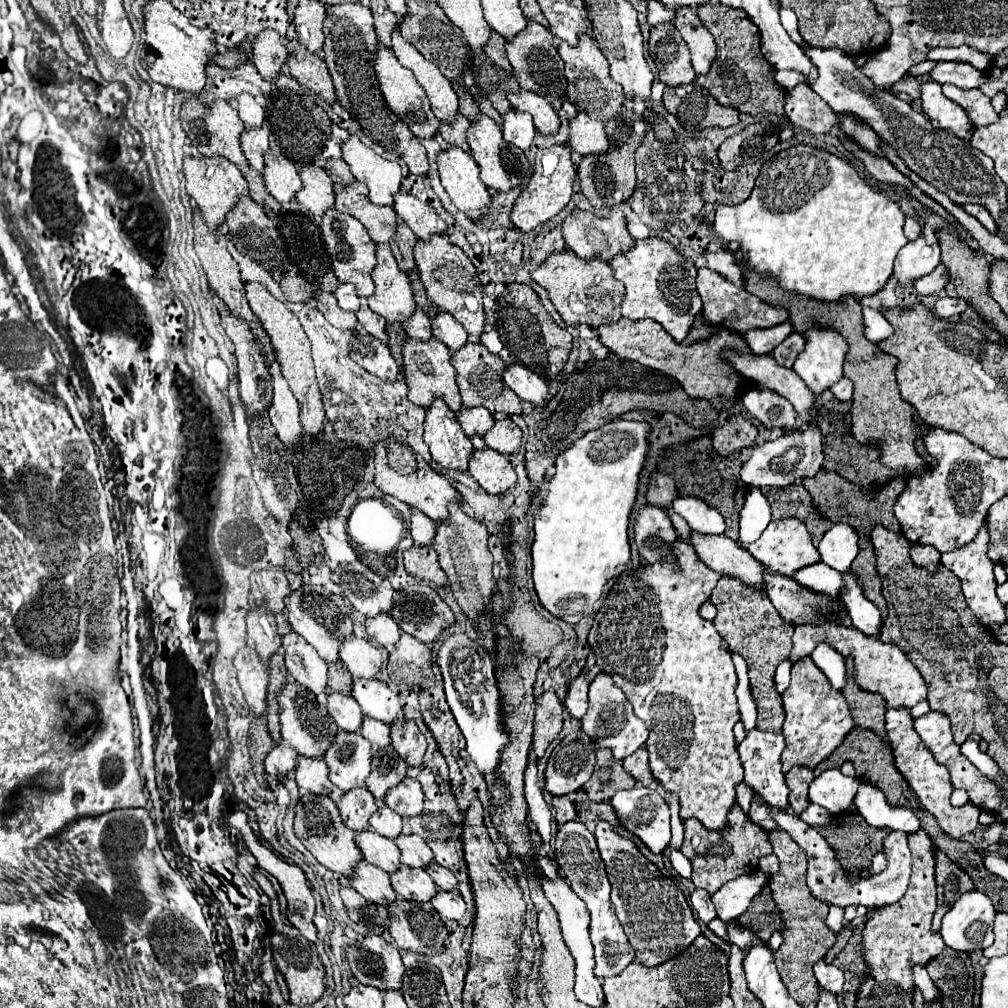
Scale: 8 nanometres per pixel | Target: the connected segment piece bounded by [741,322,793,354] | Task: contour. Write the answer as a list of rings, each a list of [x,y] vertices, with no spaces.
[[[783,322],[783,324],[771,326],[771,328],[763,328],[763,330],[755,328],[755,330],[747,330],[741,334],[747,338],[747,344],[755,354],[771,354],[771,350],[779,342],[783,342],[791,332],[793,332],[791,324]]]

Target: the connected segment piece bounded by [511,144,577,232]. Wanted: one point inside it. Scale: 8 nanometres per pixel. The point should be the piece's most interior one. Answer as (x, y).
(550, 189)

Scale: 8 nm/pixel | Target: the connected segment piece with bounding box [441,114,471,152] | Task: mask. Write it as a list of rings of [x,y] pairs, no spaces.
[[[459,114],[459,118],[457,118],[455,122],[451,122],[451,124],[443,122],[443,124],[441,124],[441,136],[443,136],[449,144],[459,146],[459,148],[463,148],[465,152],[469,152],[469,144],[467,144],[469,124],[471,124],[471,122],[469,122],[465,116]]]

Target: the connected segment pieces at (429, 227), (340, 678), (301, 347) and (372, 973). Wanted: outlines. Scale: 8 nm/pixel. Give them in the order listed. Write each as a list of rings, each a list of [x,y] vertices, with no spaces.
[[[407,192],[395,194],[395,212],[399,218],[415,232],[415,236],[423,242],[429,242],[433,234],[445,234],[447,224],[433,212],[429,204],[423,204],[415,196]]]
[[[329,664],[329,688],[333,692],[351,694],[351,686],[353,686],[353,678],[347,672],[347,668],[343,664]]]
[[[247,282],[245,288],[247,288],[249,306],[259,316],[259,320],[263,322],[263,328],[269,334],[273,348],[277,350],[277,360],[281,364],[281,372],[283,372],[285,380],[289,382],[289,388],[291,388],[293,396],[297,398],[297,402],[301,406],[301,424],[305,428],[305,434],[309,438],[317,438],[327,428],[327,416],[325,416],[325,406],[323,406],[323,400],[321,400],[321,390],[319,390],[317,378],[315,378],[311,344],[309,344],[305,332],[303,332],[299,320],[293,316],[293,312],[289,312],[289,308],[281,300],[271,296],[261,284]]]
[[[367,936],[347,948],[347,962],[353,976],[379,990],[401,990],[405,966],[397,948],[385,942],[383,936]]]

